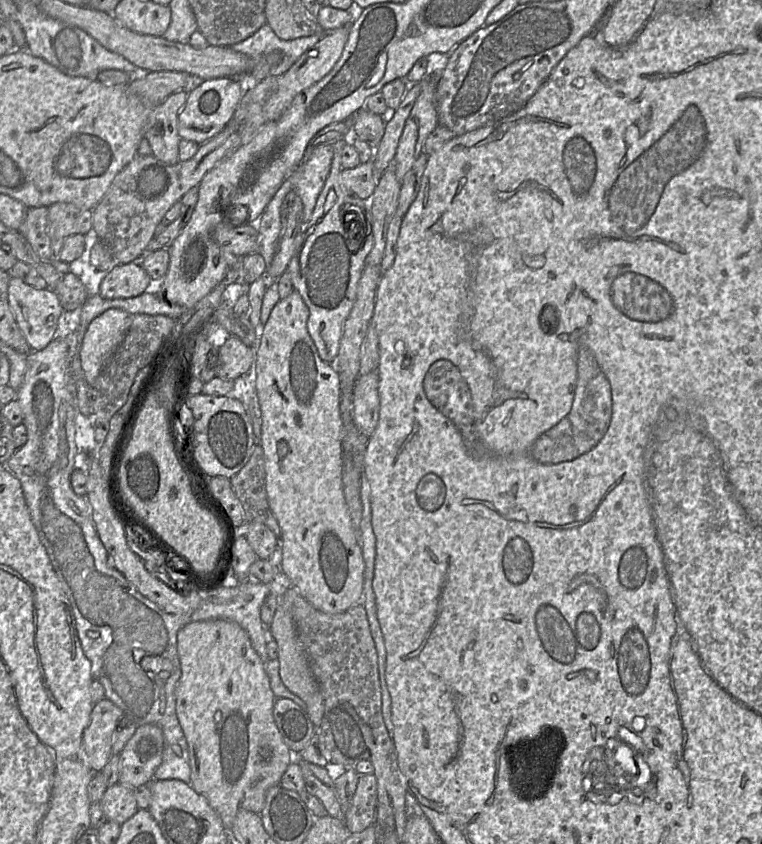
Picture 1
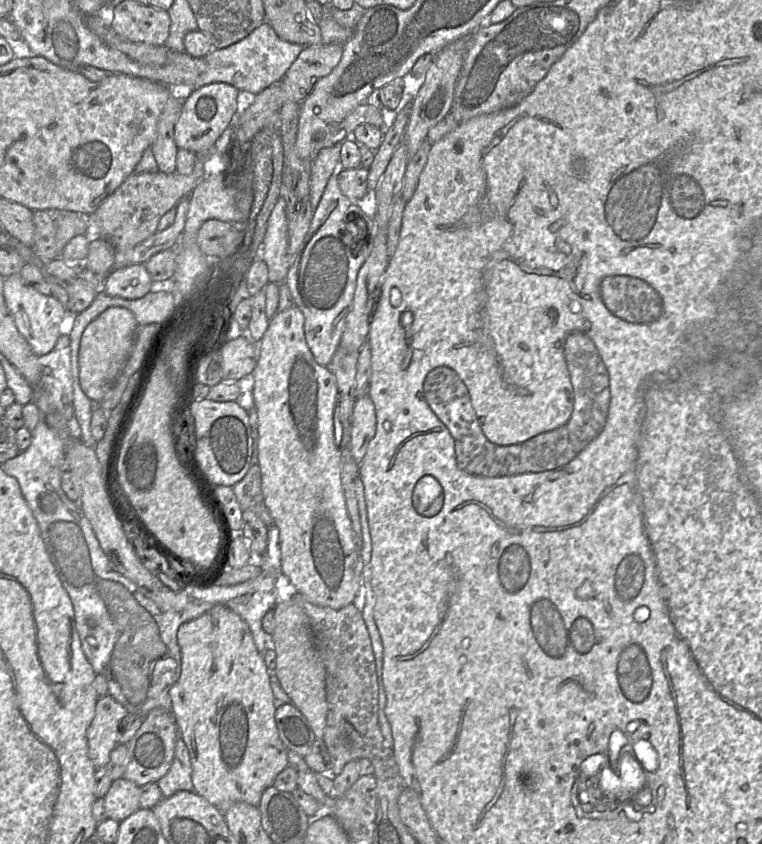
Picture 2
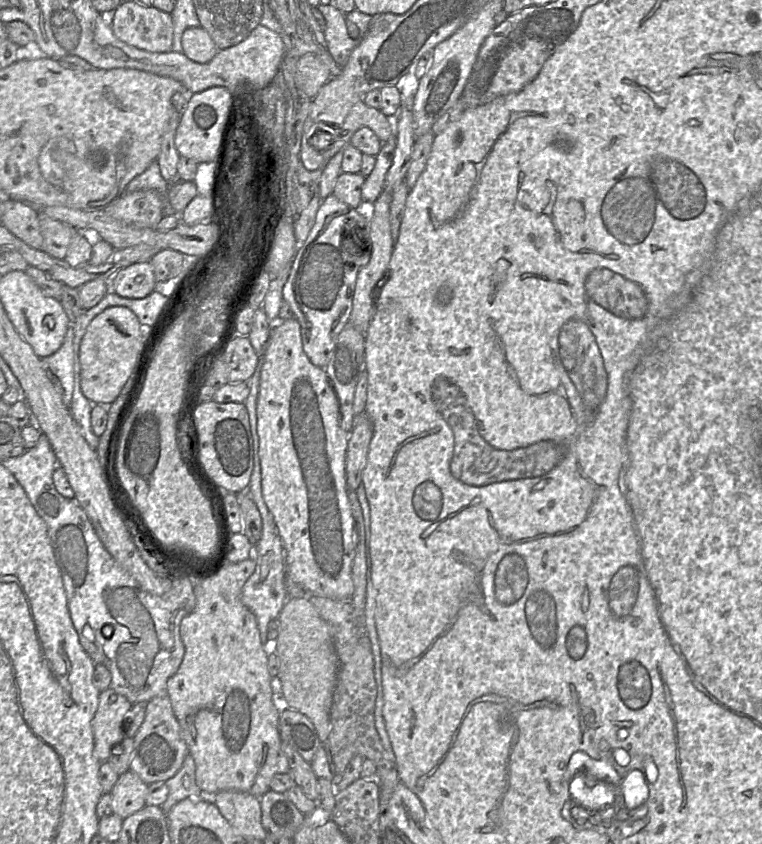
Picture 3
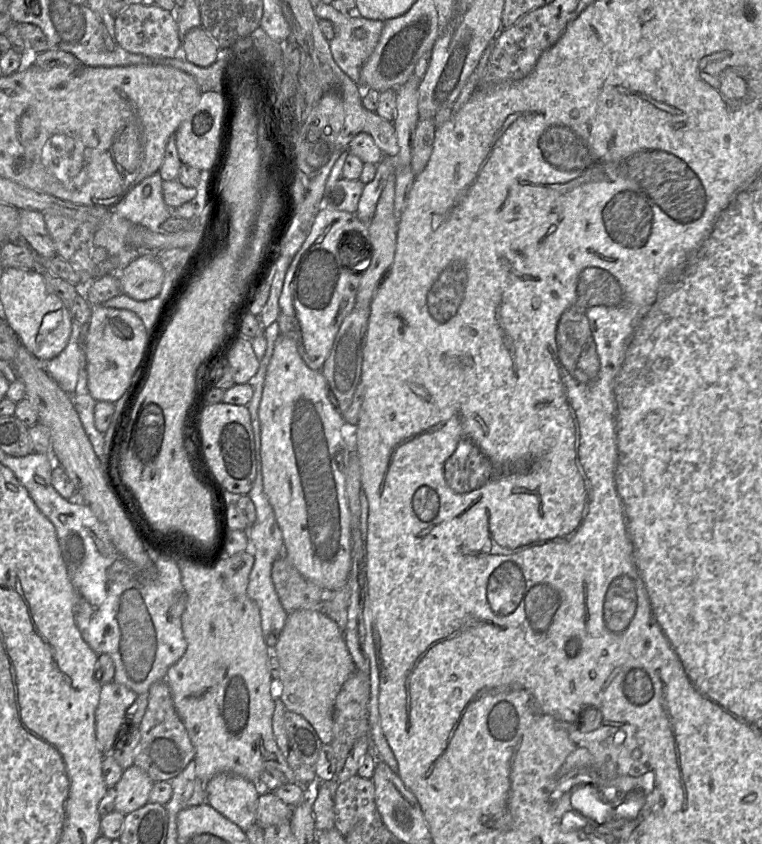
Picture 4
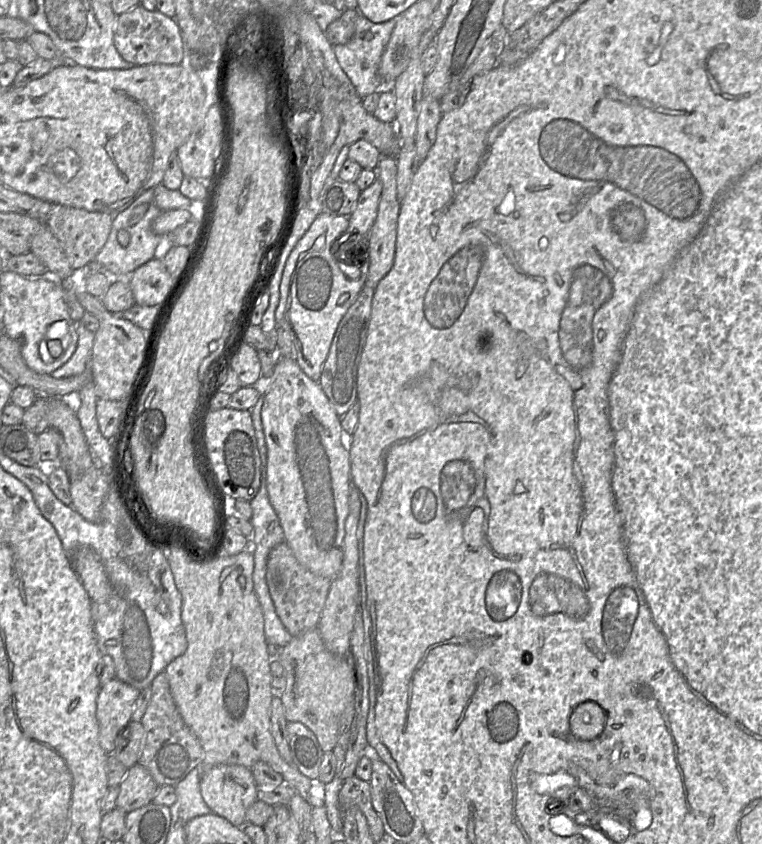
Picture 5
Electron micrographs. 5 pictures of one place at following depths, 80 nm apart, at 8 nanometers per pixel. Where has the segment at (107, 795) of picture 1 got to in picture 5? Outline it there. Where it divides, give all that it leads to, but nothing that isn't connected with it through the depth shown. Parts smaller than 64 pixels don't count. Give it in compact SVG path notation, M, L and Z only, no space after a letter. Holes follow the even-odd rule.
M136 763L128 769L119 785L116 806L126 813L139 809L153 802L158 788L159 785L150 772L140 763Z

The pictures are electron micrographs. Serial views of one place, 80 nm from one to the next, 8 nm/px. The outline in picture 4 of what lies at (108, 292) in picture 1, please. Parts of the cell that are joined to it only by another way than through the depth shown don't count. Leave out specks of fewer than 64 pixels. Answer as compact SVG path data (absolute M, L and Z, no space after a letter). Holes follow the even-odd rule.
M141 253L117 275L122 293L137 301L157 297L165 282L165 271L157 254Z

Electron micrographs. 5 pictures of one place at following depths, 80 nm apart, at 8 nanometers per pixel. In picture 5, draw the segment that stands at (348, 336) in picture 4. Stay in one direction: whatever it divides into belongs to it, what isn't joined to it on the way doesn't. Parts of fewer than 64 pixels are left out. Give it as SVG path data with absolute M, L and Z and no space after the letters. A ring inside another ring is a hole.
M363 286L339 322L328 356L322 366L318 382L339 417L342 417L357 400L358 365L365 345L374 291L372 287Z

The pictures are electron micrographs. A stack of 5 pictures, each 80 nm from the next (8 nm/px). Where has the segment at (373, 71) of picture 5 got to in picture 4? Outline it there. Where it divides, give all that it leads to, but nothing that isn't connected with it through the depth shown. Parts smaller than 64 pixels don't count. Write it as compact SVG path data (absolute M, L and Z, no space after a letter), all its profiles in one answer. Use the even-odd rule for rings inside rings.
M319 4L318 18L329 20L334 27L334 38L329 41L333 59L340 69L358 84L361 67L375 49L384 21L363 18L357 9L342 13L331 4ZM357 28L364 29L365 38L356 39L353 36L353 31Z

